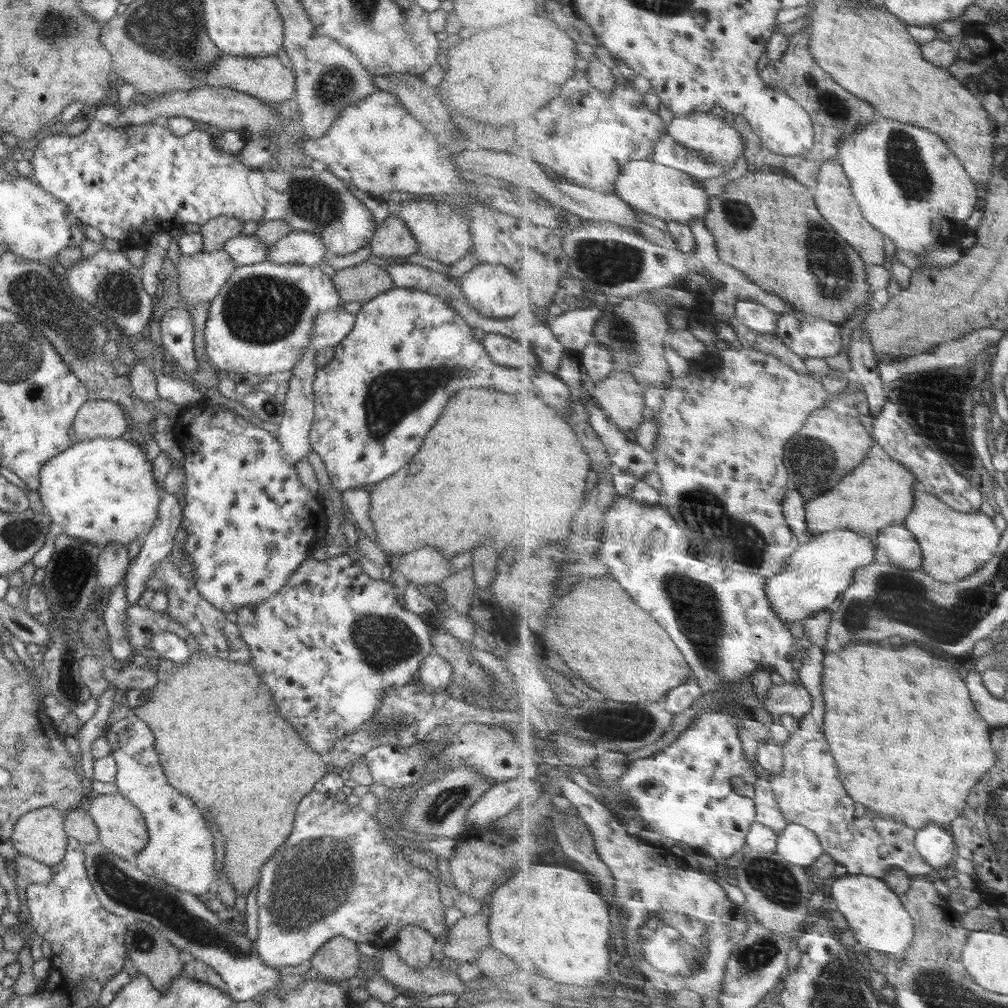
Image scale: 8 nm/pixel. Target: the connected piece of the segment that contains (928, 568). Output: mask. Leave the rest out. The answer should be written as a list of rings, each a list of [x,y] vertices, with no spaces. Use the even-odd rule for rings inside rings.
[[[921,487],[916,490],[916,506],[906,518],[906,524],[922,545],[922,569],[930,577],[946,583],[956,583],[980,572],[996,558],[1004,534],[988,514],[982,511],[960,512]]]

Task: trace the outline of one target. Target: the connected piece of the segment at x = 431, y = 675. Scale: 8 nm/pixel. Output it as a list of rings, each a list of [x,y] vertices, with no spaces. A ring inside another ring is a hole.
[[[431,653],[422,660],[416,681],[427,688],[450,690],[453,674],[452,666],[448,665],[442,656]]]

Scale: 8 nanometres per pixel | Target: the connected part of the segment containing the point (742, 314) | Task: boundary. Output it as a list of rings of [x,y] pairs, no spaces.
[[[746,299],[737,304],[737,319],[756,332],[778,334],[779,314],[754,299]]]

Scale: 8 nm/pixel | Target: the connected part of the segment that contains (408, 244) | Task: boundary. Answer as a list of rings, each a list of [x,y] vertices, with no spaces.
[[[396,214],[388,215],[375,230],[370,240],[370,253],[374,256],[398,256],[411,258],[416,252],[417,243],[412,237],[408,226]]]

